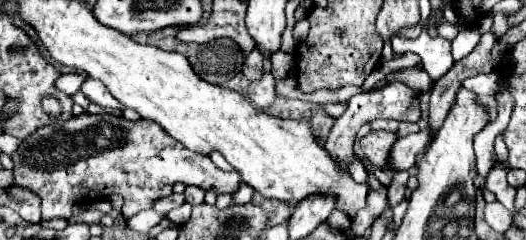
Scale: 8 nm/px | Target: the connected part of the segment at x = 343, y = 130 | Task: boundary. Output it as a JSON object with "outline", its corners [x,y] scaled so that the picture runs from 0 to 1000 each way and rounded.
{"outline":[[[755,338],[740,346],[736,363],[724,363],[724,379],[690,388],[690,396],[675,396],[663,413],[656,471],[637,504],[637,521],[625,554],[618,621],[637,654],[637,671],[652,671],[652,688],[660,688],[660,671],[667,671],[667,654],[671,654],[671,579],[686,521],[705,513],[713,496],[751,496],[751,504],[793,513],[797,488],[800,488],[800,454],[797,454],[793,388],[766,346],[755,346]]]}

